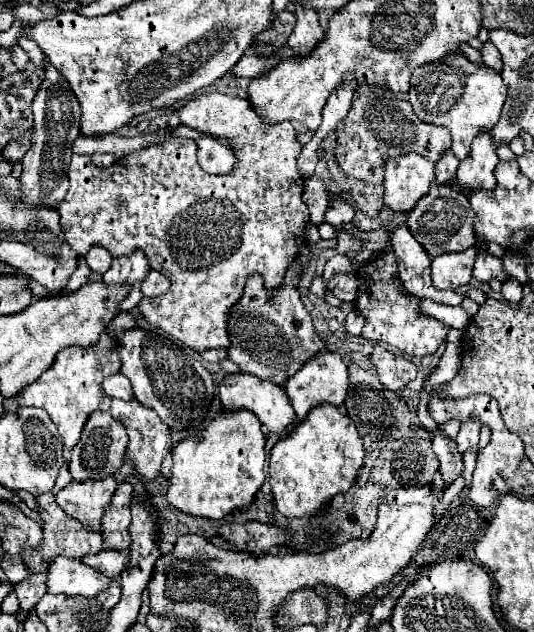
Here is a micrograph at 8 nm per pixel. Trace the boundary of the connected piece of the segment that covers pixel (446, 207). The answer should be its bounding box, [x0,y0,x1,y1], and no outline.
[407,185,475,257]

